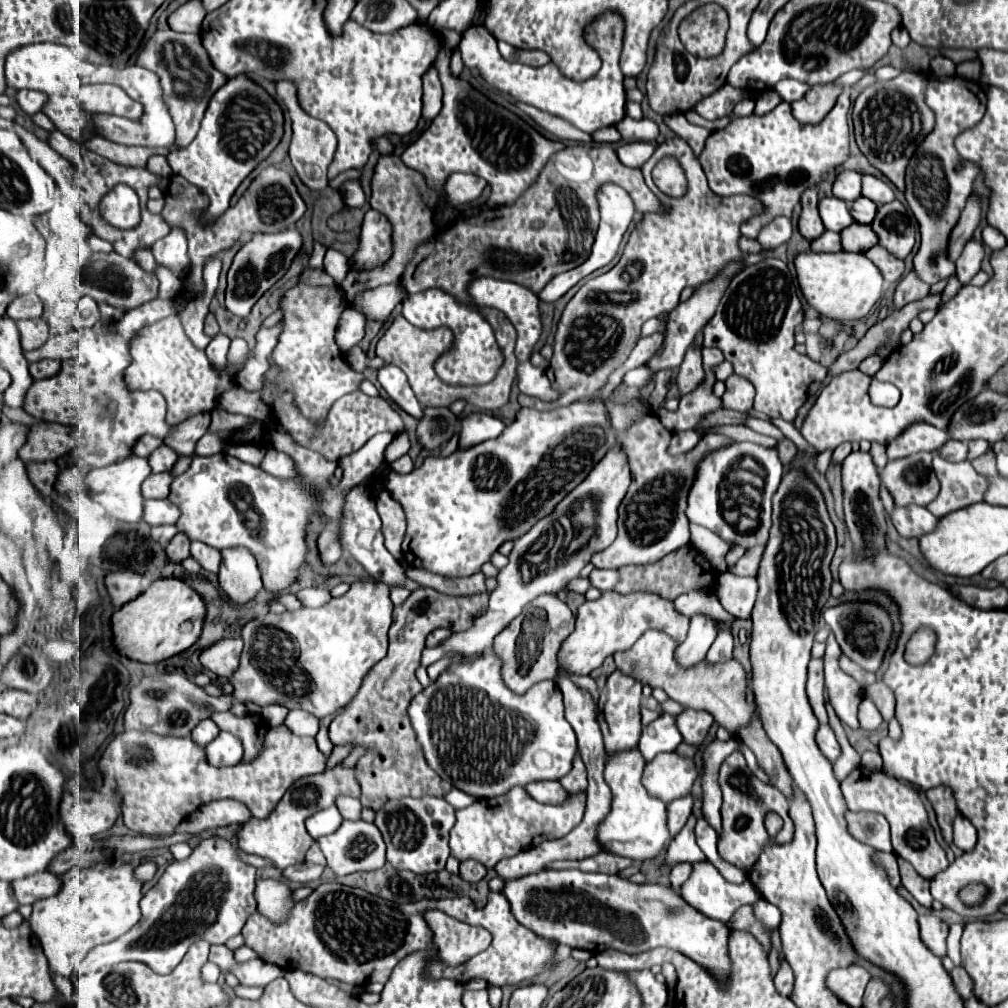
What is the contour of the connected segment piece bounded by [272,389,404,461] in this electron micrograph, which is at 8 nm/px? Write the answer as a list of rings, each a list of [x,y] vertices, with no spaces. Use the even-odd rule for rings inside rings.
[[[276,389],[274,395],[274,419],[278,425],[282,425],[286,429],[286,433],[302,447],[314,449],[320,455],[324,455],[328,461],[338,461],[344,455],[350,455],[354,451],[358,451],[364,443],[368,443],[376,433],[380,431],[390,431],[394,435],[404,431],[404,423],[400,419],[400,415],[384,401],[384,399],[376,399],[376,397],[368,397],[366,393],[358,391],[358,393],[350,393],[344,399],[338,399],[330,413],[326,415],[322,425],[314,425],[314,421],[310,421],[308,417],[304,417],[300,413],[300,409],[294,403],[294,393],[288,389]]]

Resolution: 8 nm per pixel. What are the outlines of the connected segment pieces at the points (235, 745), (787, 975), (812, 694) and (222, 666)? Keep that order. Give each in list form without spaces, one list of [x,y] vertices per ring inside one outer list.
[[[220,731],[220,735],[210,745],[206,745],[206,755],[208,755],[208,761],[218,767],[236,765],[238,761],[242,761],[242,755],[244,755],[242,739],[228,731]]]
[[[780,961],[780,967],[778,967],[778,973],[774,977],[774,985],[776,989],[782,993],[782,995],[790,995],[790,989],[792,989],[792,983],[794,983],[794,975],[792,975],[792,969],[786,961]]]
[[[812,659],[810,665],[808,665],[806,693],[808,693],[808,701],[810,701],[818,721],[820,723],[828,723],[826,707],[824,707],[824,671],[822,671],[822,659]]]
[[[222,639],[200,655],[200,663],[220,677],[232,677],[238,669],[242,653],[242,639]]]

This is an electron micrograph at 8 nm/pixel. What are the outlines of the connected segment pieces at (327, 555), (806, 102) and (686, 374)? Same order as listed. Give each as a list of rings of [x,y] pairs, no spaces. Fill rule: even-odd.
[[[324,529],[318,537],[318,553],[320,553],[320,561],[324,565],[332,565],[342,557],[342,547],[338,541],[338,535],[330,529]]]
[[[833,82],[813,86],[802,99],[790,103],[792,115],[800,123],[816,125],[834,107],[834,101],[838,99],[840,93],[842,93],[842,87],[836,87]]]
[[[700,349],[696,351],[688,351],[680,371],[676,375],[676,385],[678,385],[678,393],[680,395],[688,395],[694,389],[698,389],[704,383],[704,369],[702,369],[702,357],[700,357]]]

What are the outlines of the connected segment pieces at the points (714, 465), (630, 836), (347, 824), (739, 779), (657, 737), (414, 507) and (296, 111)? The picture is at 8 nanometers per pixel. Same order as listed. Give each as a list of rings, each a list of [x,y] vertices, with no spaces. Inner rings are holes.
[[[738,443],[730,449],[722,449],[722,453],[714,453],[714,457],[706,457],[702,465],[698,465],[698,481],[694,483],[694,489],[690,489],[688,497],[688,521],[700,527],[706,527],[720,535],[724,543],[730,547],[742,547],[752,549],[756,545],[766,545],[768,541],[768,529],[770,529],[770,511],[772,511],[772,495],[778,491],[778,485],[782,481],[784,469],[778,459],[776,449],[766,449],[754,443]],[[752,457],[756,463],[764,467],[762,477],[762,489],[756,489],[748,481],[742,485],[736,485],[736,473],[732,467],[742,459]]]
[[[638,747],[628,751],[618,751],[608,757],[606,783],[614,793],[614,807],[606,817],[606,821],[598,827],[598,835],[606,851],[612,851],[616,855],[624,855],[636,861],[646,861],[656,857],[662,851],[662,847],[670,841],[670,831],[666,823],[668,821],[666,803],[658,797],[652,797],[642,785],[644,767],[646,767],[646,761]]]
[[[344,821],[336,833],[320,837],[320,849],[328,859],[328,867],[336,877],[344,877],[356,871],[376,871],[386,863],[386,845],[378,827],[366,821]]]
[[[732,753],[730,757],[724,759],[720,765],[720,789],[724,793],[724,803],[722,803],[722,827],[724,835],[718,841],[718,853],[732,865],[740,869],[750,869],[754,861],[758,859],[758,853],[762,851],[762,845],[770,839],[766,833],[766,813],[778,813],[784,821],[782,829],[776,835],[778,843],[786,843],[792,839],[794,825],[792,819],[788,817],[788,801],[778,793],[778,789],[770,787],[768,783],[762,783],[746,765],[742,753]]]
[[[662,713],[656,721],[642,729],[638,747],[642,749],[646,761],[652,761],[662,751],[676,751],[680,743],[682,733],[676,727],[676,717],[670,713]]]
[[[596,397],[590,403],[580,401],[546,413],[524,407],[518,411],[516,421],[496,439],[458,449],[448,457],[426,457],[418,469],[406,475],[390,471],[386,475],[386,489],[402,503],[408,517],[408,533],[402,543],[406,563],[444,577],[470,577],[480,573],[482,565],[492,559],[502,543],[520,539],[536,521],[550,515],[614,445],[616,433],[608,423],[606,405]]]
[[[278,83],[276,85],[276,99],[282,103],[282,107],[288,111],[290,119],[292,119],[292,141],[290,141],[290,159],[292,165],[296,167],[300,179],[310,187],[310,189],[324,189],[326,187],[326,169],[334,157],[334,149],[336,149],[336,137],[332,133],[332,129],[322,123],[312,119],[310,115],[306,115],[296,97],[294,97],[294,85],[290,83]]]

